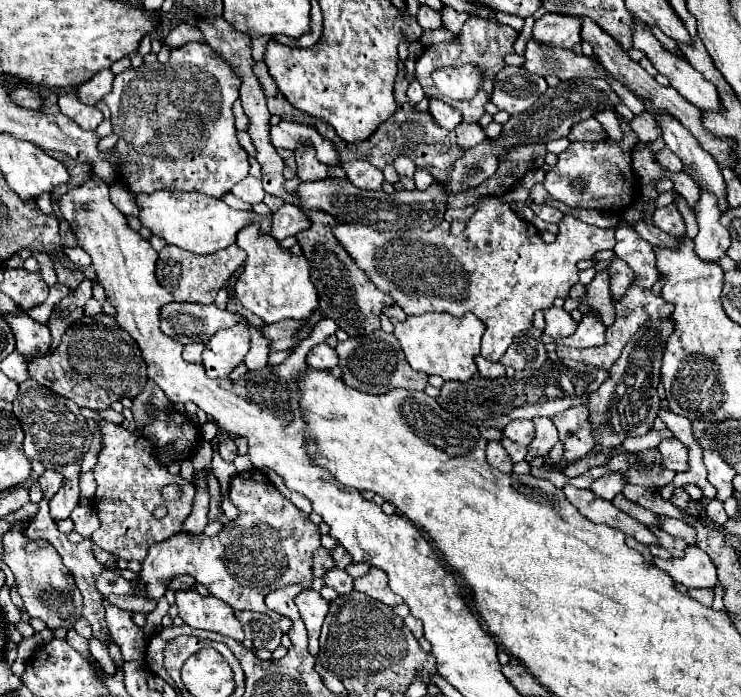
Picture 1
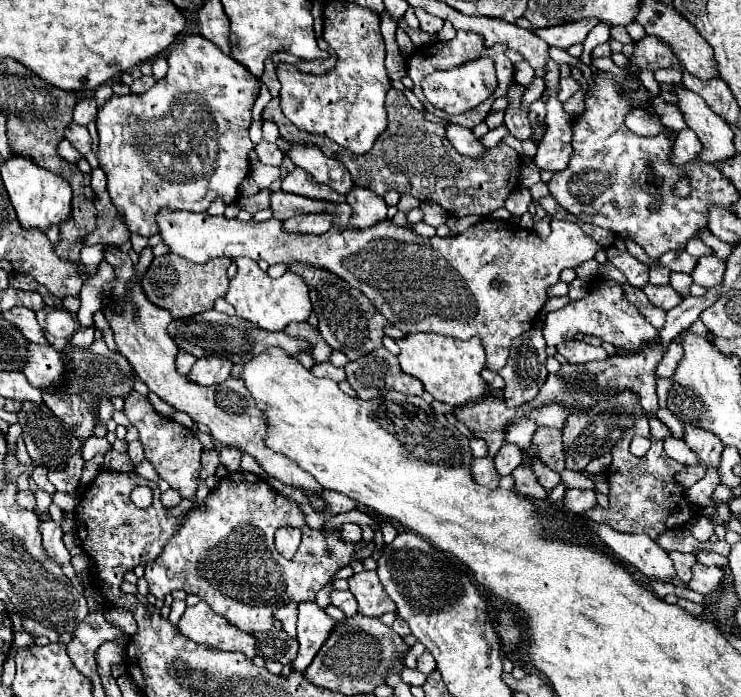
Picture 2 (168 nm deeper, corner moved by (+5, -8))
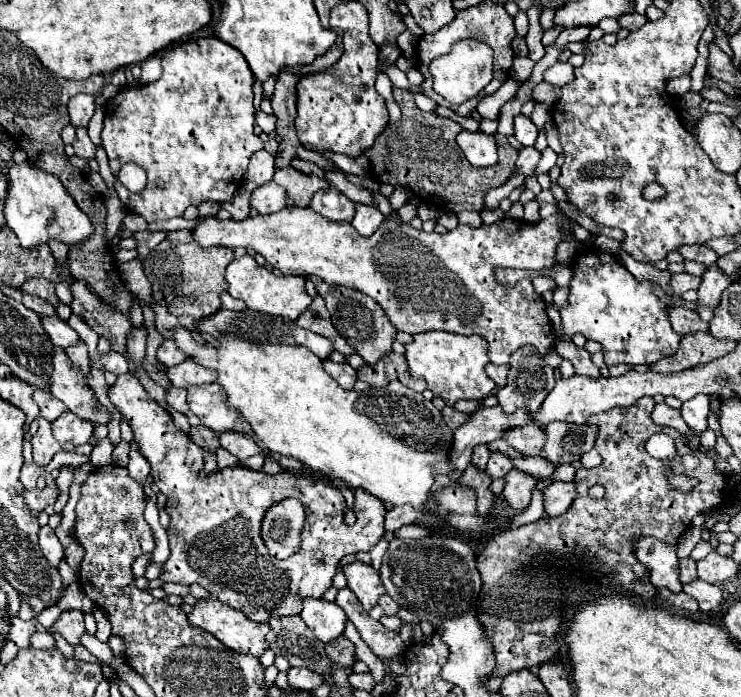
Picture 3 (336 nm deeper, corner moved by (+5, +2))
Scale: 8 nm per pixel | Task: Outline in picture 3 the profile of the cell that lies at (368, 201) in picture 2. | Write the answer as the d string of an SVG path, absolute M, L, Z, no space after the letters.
M355 204L357 212L355 212L355 218L353 218L353 226L355 230L361 234L361 236L373 236L375 230L379 228L379 224L385 220L385 216L373 208L373 206L363 206L363 204Z

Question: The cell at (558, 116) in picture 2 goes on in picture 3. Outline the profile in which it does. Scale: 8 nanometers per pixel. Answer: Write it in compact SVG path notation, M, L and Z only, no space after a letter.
M521 148L519 156L517 156L517 166L515 166L515 174L533 174L535 166L541 158L541 152L537 148Z

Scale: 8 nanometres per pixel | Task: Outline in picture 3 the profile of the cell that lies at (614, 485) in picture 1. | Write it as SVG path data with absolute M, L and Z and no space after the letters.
M551 482L543 490L543 508L547 516L563 514L575 498L575 484L573 482Z

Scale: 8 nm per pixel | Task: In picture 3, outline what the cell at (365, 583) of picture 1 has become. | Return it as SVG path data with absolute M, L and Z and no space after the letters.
M355 560L343 568L343 574L347 578L347 588L357 596L365 610L371 610L377 604L379 596L385 594L379 574L369 564Z

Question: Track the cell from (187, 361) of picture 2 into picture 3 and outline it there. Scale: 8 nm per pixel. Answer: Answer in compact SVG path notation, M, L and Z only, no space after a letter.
M165 340L165 342L161 344L161 348L157 350L157 360L159 360L163 366L167 366L167 368L181 364L185 358L187 358L187 356L175 346L173 340Z

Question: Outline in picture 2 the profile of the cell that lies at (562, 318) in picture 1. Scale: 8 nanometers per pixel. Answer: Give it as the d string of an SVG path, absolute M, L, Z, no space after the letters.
M593 280L589 296L567 304L563 310L549 312L543 324L543 336L549 346L559 346L567 340L573 340L577 334L593 334L613 346L629 348L639 352L643 342L657 340L657 330L639 314L639 310L623 296L621 286L615 280Z

